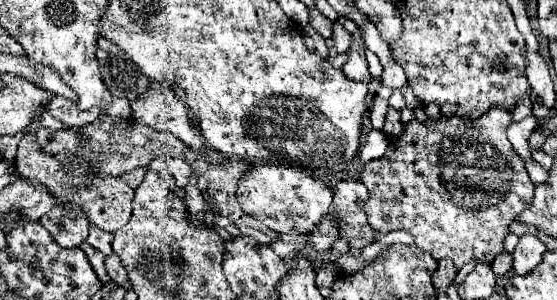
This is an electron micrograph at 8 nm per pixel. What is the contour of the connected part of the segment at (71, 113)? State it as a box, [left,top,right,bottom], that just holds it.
[47,96,101,130]

